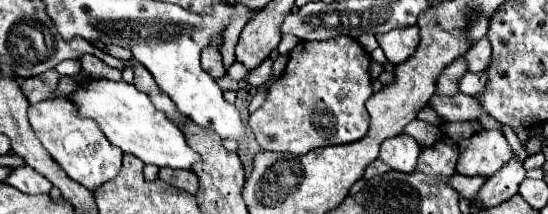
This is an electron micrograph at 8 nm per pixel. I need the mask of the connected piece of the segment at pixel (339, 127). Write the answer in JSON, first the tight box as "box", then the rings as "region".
{"box":[249,36,373,156],"region":[[[335,36],[323,42],[299,42],[289,54],[283,76],[269,88],[265,104],[249,116],[249,126],[259,146],[269,152],[289,152],[301,156],[313,148],[349,144],[361,140],[369,130],[369,114],[365,102],[371,94],[373,88],[369,76],[369,56],[355,38]]]}

